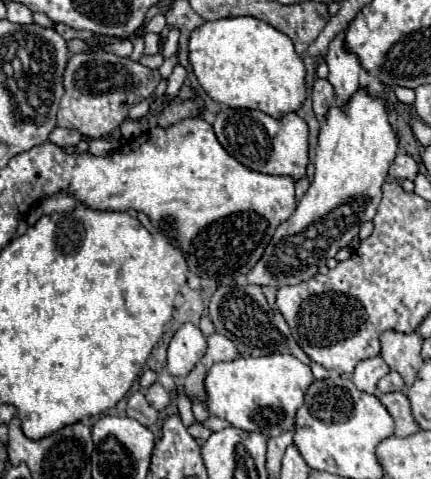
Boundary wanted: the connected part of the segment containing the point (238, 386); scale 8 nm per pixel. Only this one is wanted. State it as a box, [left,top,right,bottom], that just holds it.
[204,353,312,437]

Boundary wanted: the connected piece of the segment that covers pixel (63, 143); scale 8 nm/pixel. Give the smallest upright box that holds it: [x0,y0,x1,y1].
[50,127,80,147]

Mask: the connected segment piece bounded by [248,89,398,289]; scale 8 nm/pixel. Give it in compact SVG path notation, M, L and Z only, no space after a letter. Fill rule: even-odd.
M362 89L342 107L332 107L320 127L314 155L314 179L298 201L292 217L278 225L260 261L250 269L248 283L286 287L314 277L338 249L346 247L364 221L370 221L382 197L382 183L396 155L396 133L388 123L386 105L380 97L370 97Z

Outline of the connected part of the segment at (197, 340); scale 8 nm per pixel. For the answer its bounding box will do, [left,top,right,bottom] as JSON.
[166,323,206,377]

